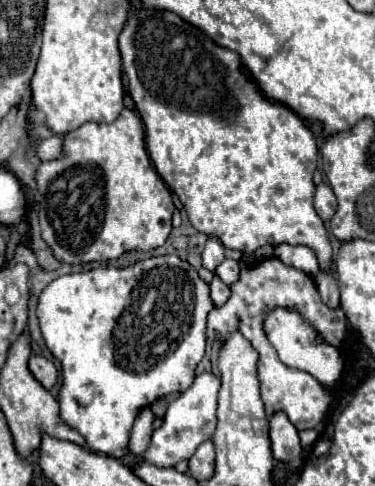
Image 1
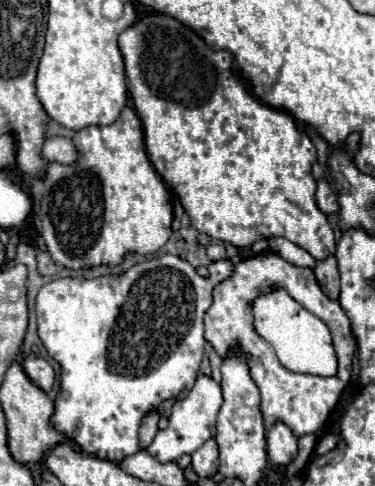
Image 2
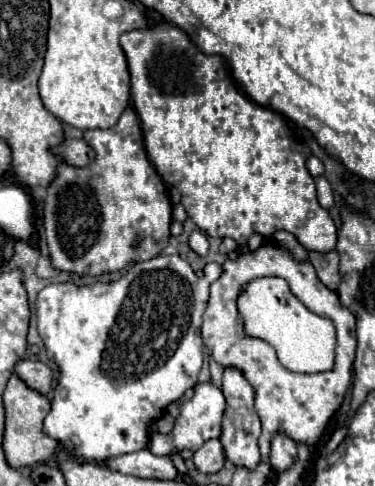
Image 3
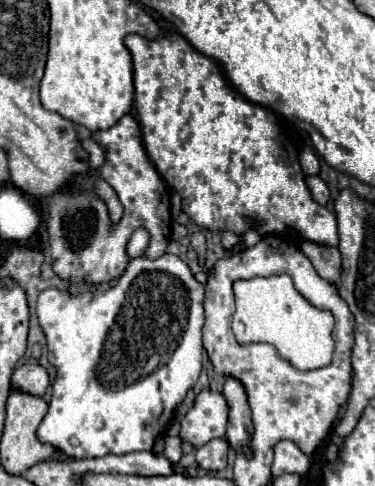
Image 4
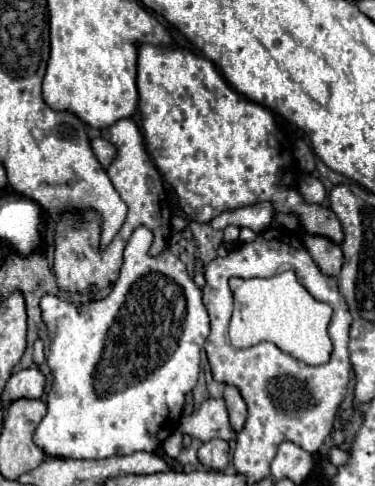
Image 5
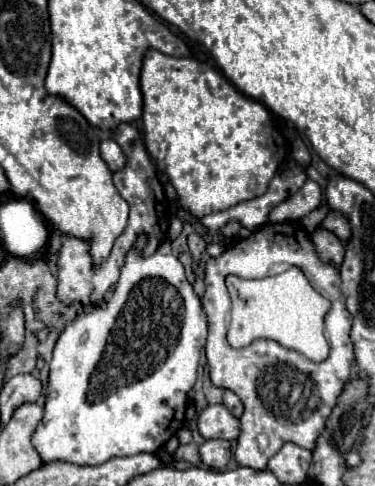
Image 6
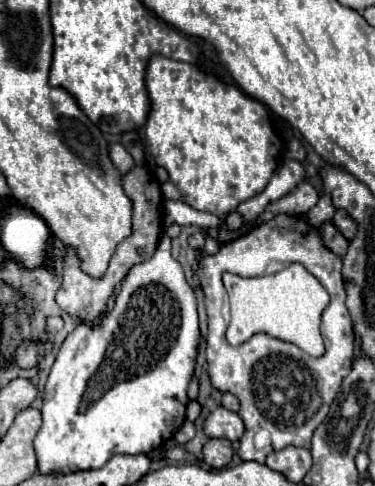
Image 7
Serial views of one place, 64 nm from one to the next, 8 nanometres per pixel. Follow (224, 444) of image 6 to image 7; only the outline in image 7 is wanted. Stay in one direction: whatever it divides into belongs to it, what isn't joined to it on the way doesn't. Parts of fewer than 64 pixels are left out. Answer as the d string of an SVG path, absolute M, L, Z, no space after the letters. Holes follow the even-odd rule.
M212 438L212 440L208 440L204 444L202 454L204 454L204 462L210 468L224 468L224 466L230 464L234 450L232 450L230 440L226 440L226 438Z

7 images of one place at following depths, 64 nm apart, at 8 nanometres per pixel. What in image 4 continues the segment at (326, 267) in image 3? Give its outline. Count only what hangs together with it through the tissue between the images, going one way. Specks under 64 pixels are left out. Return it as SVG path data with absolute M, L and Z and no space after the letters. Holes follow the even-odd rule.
M302 242L300 250L310 258L320 278L338 284L340 282L340 252L332 246L316 246L312 242Z

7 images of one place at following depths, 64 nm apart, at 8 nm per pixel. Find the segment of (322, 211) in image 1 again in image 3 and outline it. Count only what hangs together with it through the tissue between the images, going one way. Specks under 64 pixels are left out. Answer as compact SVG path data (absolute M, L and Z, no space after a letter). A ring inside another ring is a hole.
M324 176L316 178L316 190L318 190L318 202L322 208L332 208L334 206L334 194L330 188L330 182Z

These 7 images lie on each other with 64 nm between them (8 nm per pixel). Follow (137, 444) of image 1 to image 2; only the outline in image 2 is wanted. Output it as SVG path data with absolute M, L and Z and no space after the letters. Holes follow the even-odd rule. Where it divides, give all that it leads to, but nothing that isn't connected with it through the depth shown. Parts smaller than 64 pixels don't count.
M152 410L152 412L148 412L144 418L142 418L142 424L140 424L140 430L138 430L138 446L140 446L140 450L146 450L150 444L152 444L152 440L154 440L154 436L156 436L156 432L158 432L158 412L156 410Z

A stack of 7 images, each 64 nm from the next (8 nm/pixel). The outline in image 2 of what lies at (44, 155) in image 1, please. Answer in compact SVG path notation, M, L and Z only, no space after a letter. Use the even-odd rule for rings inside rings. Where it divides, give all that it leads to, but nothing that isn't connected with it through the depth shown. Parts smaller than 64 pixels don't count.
M48 138L42 146L42 158L52 162L60 162L60 164L72 164L72 160L76 160L76 148L72 148L72 140L70 138Z

